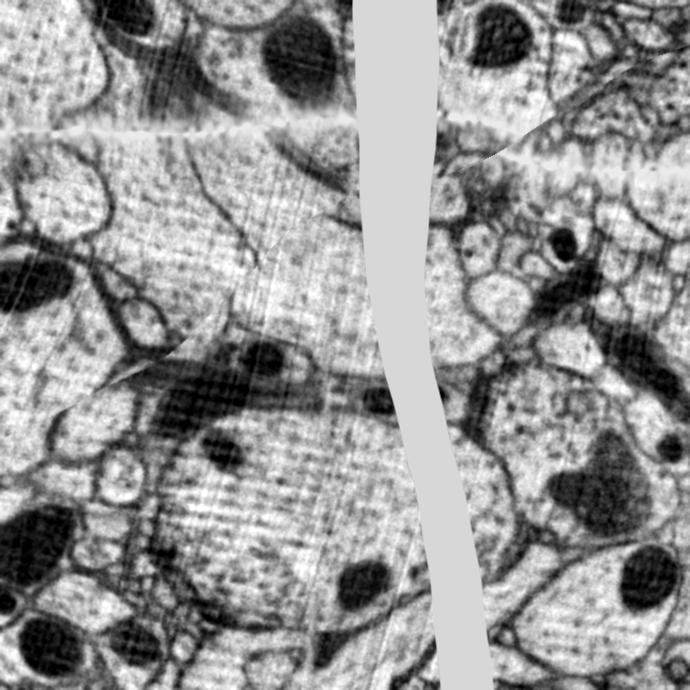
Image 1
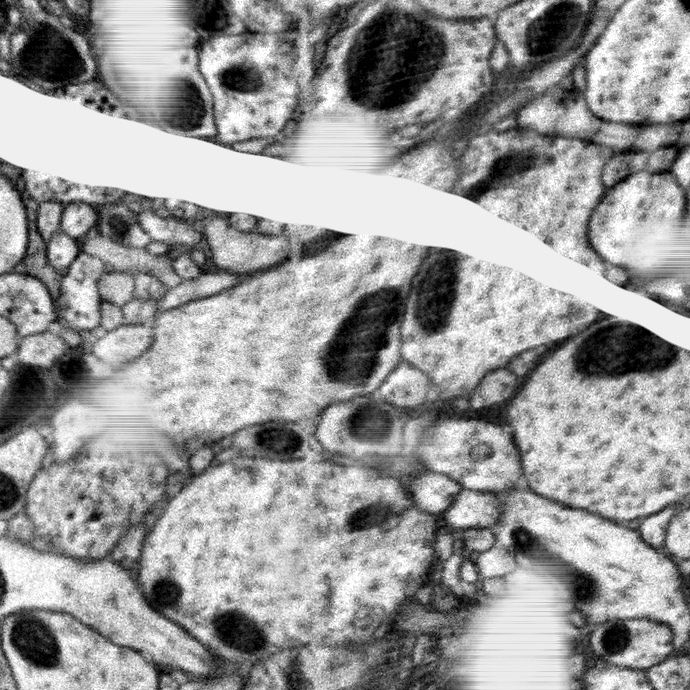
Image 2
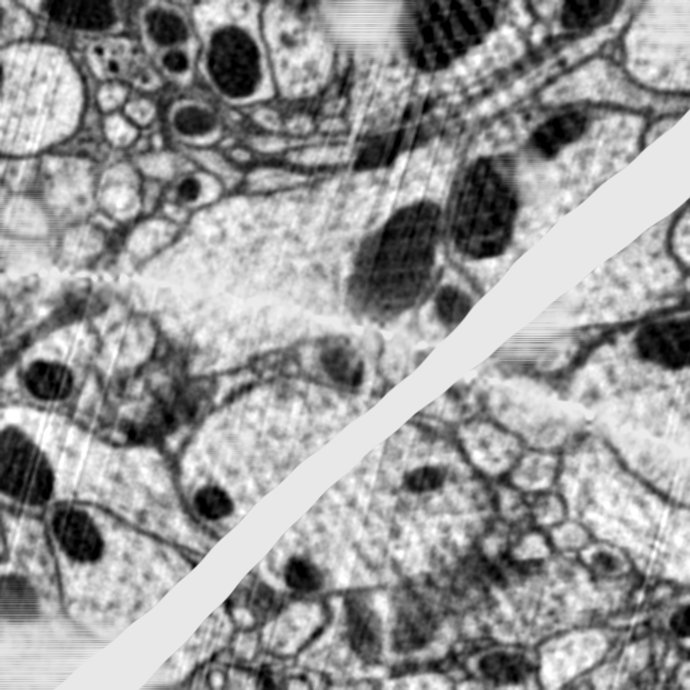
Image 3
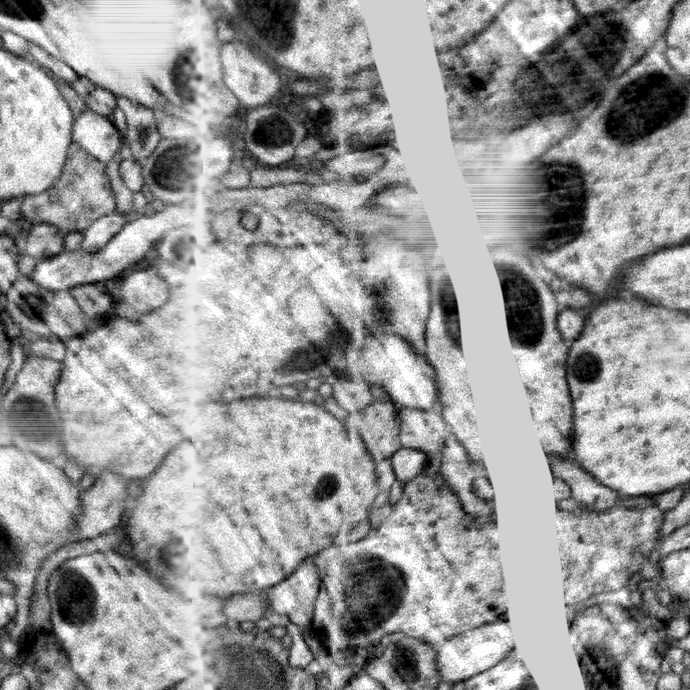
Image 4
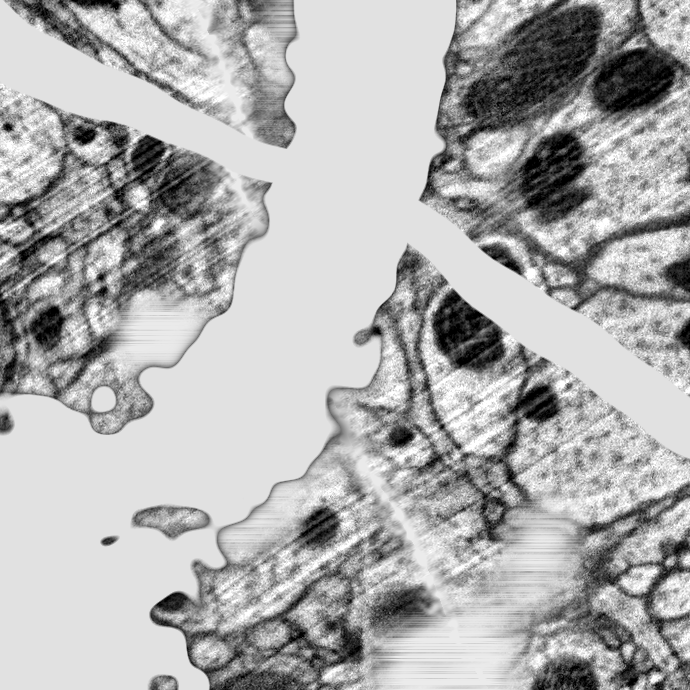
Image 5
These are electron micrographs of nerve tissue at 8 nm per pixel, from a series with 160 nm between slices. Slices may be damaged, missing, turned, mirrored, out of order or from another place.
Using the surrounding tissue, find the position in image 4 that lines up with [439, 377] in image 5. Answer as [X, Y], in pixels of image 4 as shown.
[435, 356]

